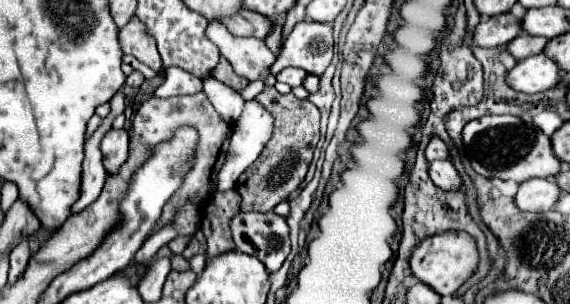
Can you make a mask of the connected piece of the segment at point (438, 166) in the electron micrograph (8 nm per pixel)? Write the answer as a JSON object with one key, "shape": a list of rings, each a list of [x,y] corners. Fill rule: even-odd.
{"shape":[[[434,159],[434,161],[430,161],[428,175],[430,175],[434,185],[438,185],[442,189],[448,189],[448,191],[460,189],[460,185],[462,185],[460,175],[456,173],[454,165],[448,159]]]}

